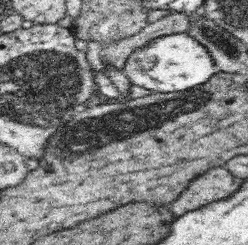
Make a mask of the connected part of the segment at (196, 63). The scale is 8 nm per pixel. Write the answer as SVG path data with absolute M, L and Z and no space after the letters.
M184 32L155 38L137 48L129 56L124 74L132 85L169 93L187 91L208 82L215 74L214 69L215 63L209 50Z

